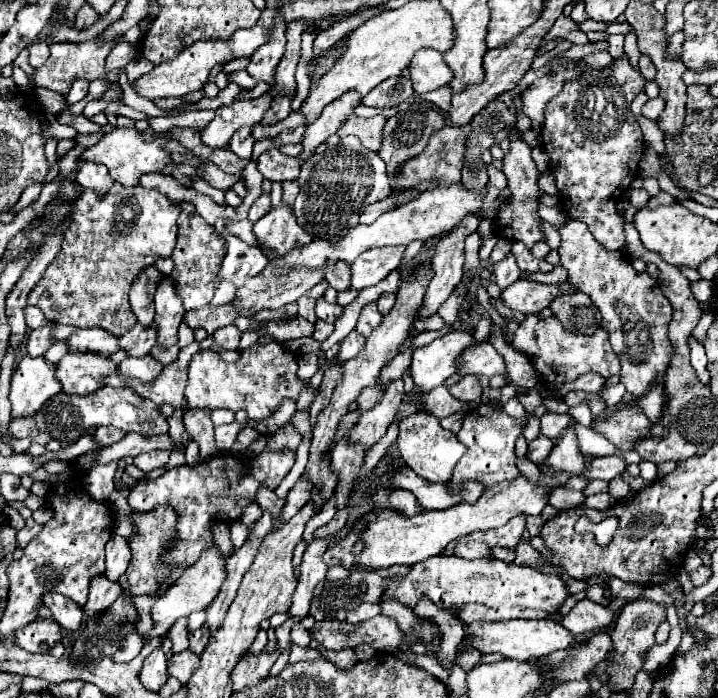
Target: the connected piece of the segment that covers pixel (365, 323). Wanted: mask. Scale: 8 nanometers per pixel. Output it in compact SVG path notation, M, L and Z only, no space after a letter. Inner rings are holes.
M372 302L372 304L368 304L368 306L362 308L360 318L358 318L358 324L356 324L356 332L362 334L362 336L370 336L372 330L380 324L380 320L382 320L382 314L378 312L376 304Z

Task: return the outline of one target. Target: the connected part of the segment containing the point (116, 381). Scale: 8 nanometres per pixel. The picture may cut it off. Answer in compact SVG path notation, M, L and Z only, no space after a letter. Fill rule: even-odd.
M198 342L188 344L180 350L180 356L176 362L164 366L162 374L154 382L140 382L140 380L124 380L118 369L110 376L102 378L102 386L114 386L114 388L128 388L134 394L142 398L150 398L156 404L168 402L170 406L184 406L184 386L188 378L188 362L190 358L200 350Z

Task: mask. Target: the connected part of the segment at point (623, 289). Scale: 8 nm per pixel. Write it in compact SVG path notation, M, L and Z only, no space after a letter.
M568 218L566 226L560 228L560 236L562 236L562 244L560 244L558 252L560 252L562 266L568 270L568 282L576 282L576 286L580 286L580 290L586 292L592 298L592 302L600 308L602 328L606 328L610 332L610 344L622 364L620 382L626 386L626 392L630 392L632 396L644 394L648 390L652 378L656 374L660 374L660 370L666 370L670 356L674 352L674 346L667 335L670 320L672 320L672 304L668 302L668 298L664 298L664 294L654 278L650 278L646 272L636 272L632 268L632 262L626 260L624 256L620 256L618 252L604 250L592 238L592 234L584 226L584 222L576 222L576 220Z

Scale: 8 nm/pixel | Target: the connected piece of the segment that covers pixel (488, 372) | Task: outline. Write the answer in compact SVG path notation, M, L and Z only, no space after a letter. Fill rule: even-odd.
M478 344L470 346L462 356L460 356L460 374L484 374L484 376L508 376L506 362L496 352L492 344Z

